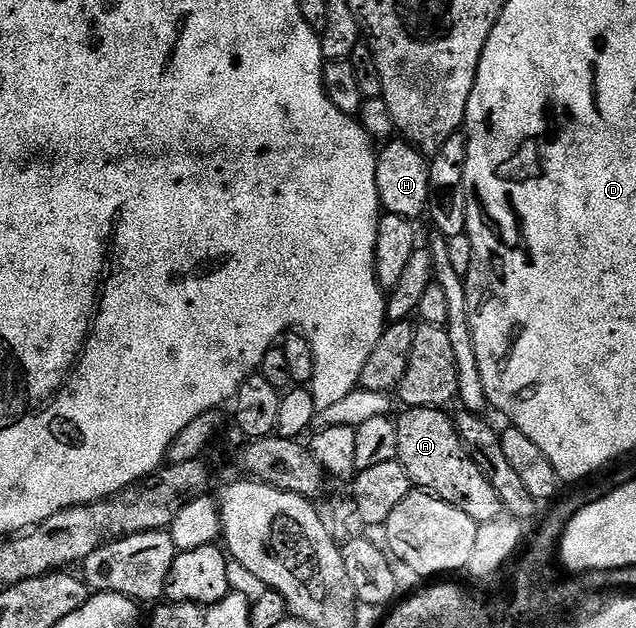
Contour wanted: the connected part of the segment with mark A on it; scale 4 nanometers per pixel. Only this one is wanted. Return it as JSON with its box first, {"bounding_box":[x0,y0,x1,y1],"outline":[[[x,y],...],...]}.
{"bounding_box":[395,407,504,523],"outline":[[[413,407],[402,412],[403,416],[398,416],[395,428],[397,429],[397,445],[399,446],[399,457],[398,463],[403,466],[405,469],[405,473],[409,473],[409,477],[411,478],[412,484],[416,488],[422,489],[424,491],[430,491],[431,494],[436,495],[439,499],[444,499],[449,505],[453,505],[457,509],[461,509],[461,513],[469,513],[469,517],[473,517],[475,522],[480,523],[488,523],[489,521],[493,521],[494,519],[500,518],[504,514],[503,503],[497,497],[497,489],[493,489],[493,485],[489,485],[489,481],[485,477],[485,473],[481,473],[481,469],[475,464],[474,461],[471,460],[471,455],[465,449],[465,445],[461,441],[461,437],[457,433],[457,429],[455,428],[455,420],[446,410],[440,409],[438,407]]]}

